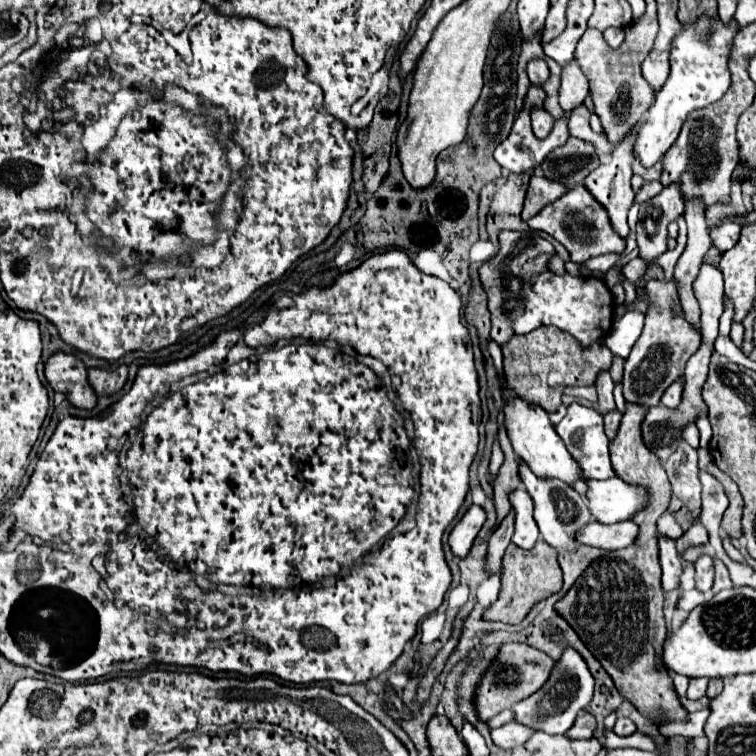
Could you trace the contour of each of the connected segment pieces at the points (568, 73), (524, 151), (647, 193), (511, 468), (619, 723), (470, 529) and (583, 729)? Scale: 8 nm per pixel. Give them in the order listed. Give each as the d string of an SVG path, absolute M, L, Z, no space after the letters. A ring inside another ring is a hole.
M572 60L562 68L562 86L560 86L560 106L562 110L574 110L580 106L588 94L588 78Z
M536 86L530 88L530 92L528 92L528 96L526 96L526 100L524 100L524 110L522 110L520 116L516 118L516 122L514 122L514 126L512 126L512 132L510 132L508 138L502 140L502 142L498 144L498 148L494 150L494 160L496 160L502 168L506 168L508 172L522 174L522 172L534 170L536 166L542 164L542 160L544 160L554 148L562 146L562 144L568 140L568 136L570 136L570 132L568 132L568 116L570 116L570 112L566 112L562 120L556 120L556 122L554 122L554 128L552 128L552 132L548 134L548 138L538 140L538 138L534 136L534 132L532 132L532 128L530 128L530 110L532 110L532 106L542 106L544 98L546 98L546 94L544 94L542 88L536 88Z
M656 180L656 182L646 182L644 186L642 186L642 190L636 194L636 202L638 204L642 204L642 202L648 202L650 198L654 198L656 194L660 194L662 192L662 184Z
M504 426L500 428L500 448L504 452L504 464L502 464L502 468L498 472L498 478L496 478L496 484L494 484L494 506L496 506L498 520L496 520L496 526L492 528L492 532L502 524L502 520L510 512L512 506L510 506L508 494L520 484L520 478L518 478L518 456L514 454L514 450L510 446L510 440L506 436L506 428Z
M618 718L612 730L614 730L618 736L628 736L628 734L632 734L632 732L636 730L636 726L634 726L634 722L632 722L630 718Z
M472 504L466 510L466 514L462 516L462 520L450 532L448 544L450 544L452 552L454 552L454 556L464 558L470 552L470 546L472 546L472 542L474 542L474 538L480 532L484 522L486 522L486 512L480 506Z
M582 714L576 724L566 732L566 736L570 740L586 740L586 738L592 738L592 732L596 728L596 720L592 714Z

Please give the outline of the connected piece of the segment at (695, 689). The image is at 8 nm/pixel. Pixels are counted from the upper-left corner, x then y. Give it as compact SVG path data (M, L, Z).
M692 678L690 686L688 686L688 692L686 692L686 698L688 700L702 698L706 694L706 686L708 686L708 678Z

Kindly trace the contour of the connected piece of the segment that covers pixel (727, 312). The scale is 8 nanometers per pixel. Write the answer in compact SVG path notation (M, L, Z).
M724 296L724 312L722 312L722 316L720 316L720 332L722 332L722 334L726 334L726 336L730 334L732 316L734 316L732 302L730 302L730 300L726 300L726 296Z

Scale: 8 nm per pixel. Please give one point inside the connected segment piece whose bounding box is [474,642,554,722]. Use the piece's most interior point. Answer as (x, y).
(518, 670)

